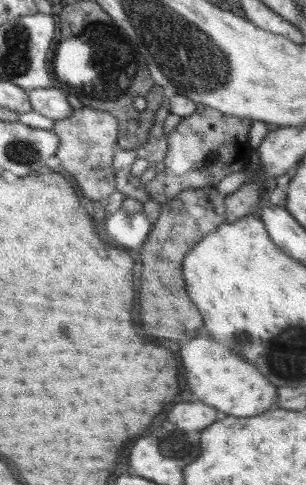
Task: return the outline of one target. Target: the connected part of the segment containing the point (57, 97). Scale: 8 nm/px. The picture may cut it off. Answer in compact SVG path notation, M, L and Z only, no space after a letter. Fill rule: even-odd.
M39 87L28 90L27 97L31 101L31 110L54 121L69 118L73 114L65 92L61 92L59 88Z

